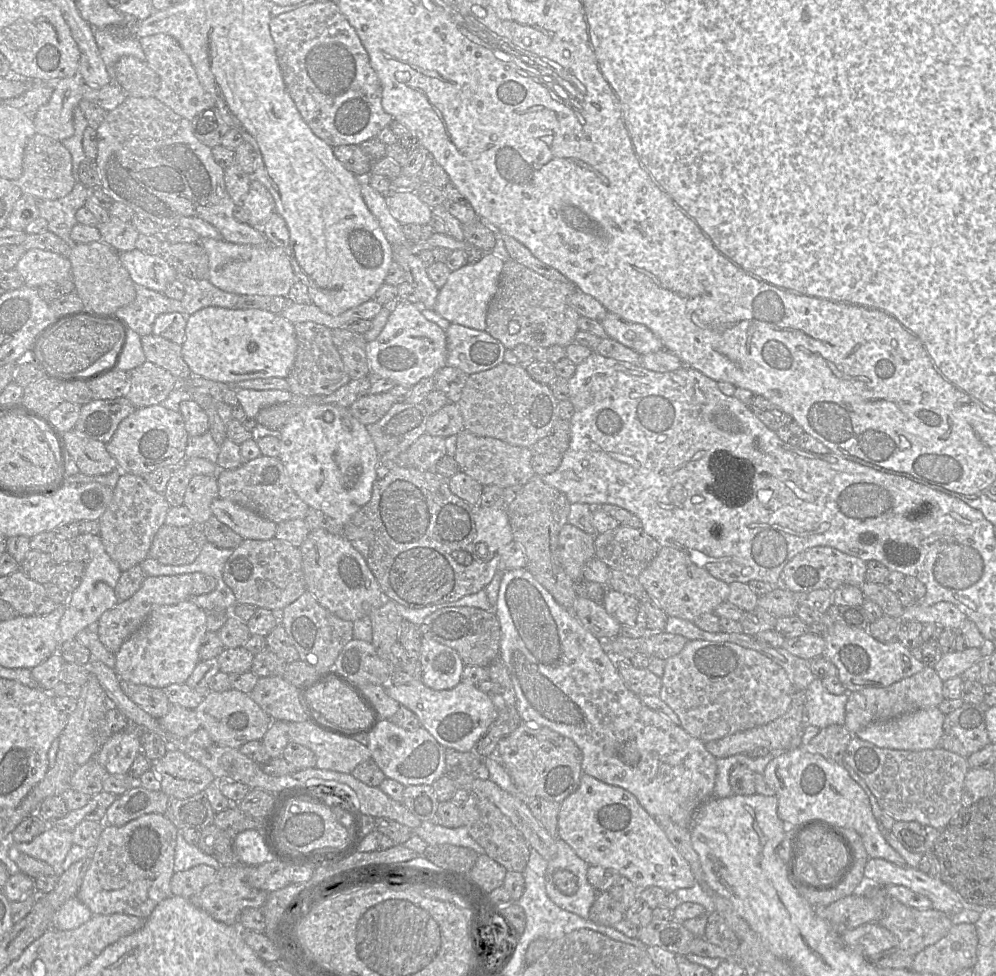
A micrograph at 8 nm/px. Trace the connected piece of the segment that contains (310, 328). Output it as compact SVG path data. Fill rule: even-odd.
M311 321L296 323L294 329L297 338L297 353L294 366L286 378L289 390L293 394L329 395L351 380L333 342L332 329Z

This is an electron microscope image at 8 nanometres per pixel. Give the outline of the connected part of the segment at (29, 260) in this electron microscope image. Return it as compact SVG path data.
M46 249L27 250L15 268L21 275L24 285L31 288L38 289L72 279L70 260Z

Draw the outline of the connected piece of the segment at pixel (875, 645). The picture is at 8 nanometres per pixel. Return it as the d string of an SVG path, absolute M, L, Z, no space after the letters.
M840 624L828 627L824 635L823 655L838 670L838 678L847 692L865 688L882 688L922 671L926 664L918 661L911 651L897 639L882 643L873 638L867 629L850 628Z

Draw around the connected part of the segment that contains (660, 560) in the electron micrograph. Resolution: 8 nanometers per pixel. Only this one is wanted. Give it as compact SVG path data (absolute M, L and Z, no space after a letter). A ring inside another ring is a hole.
M660 547L656 556L637 578L645 592L668 616L688 621L713 613L718 605L727 602L730 593L729 584L697 567L686 553L672 547Z

